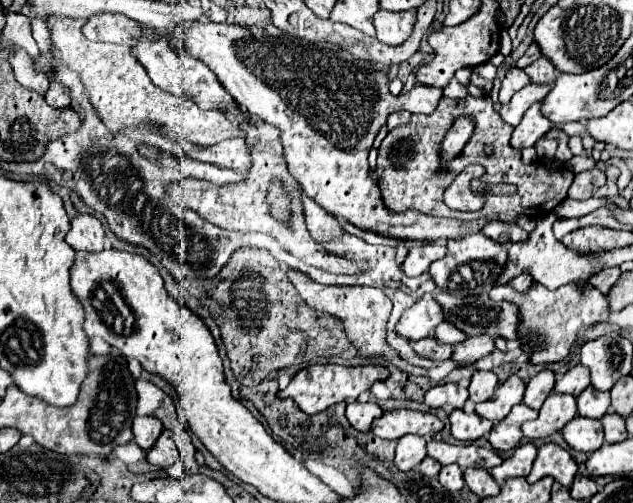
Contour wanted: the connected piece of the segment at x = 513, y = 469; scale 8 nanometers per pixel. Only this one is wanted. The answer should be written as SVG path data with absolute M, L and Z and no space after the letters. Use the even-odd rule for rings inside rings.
M523 444L519 448L515 448L513 456L507 458L501 466L495 466L491 470L491 476L495 478L495 482L501 486L505 480L509 478L517 478L517 476L527 476L531 472L533 460L537 456L537 448L533 444Z

